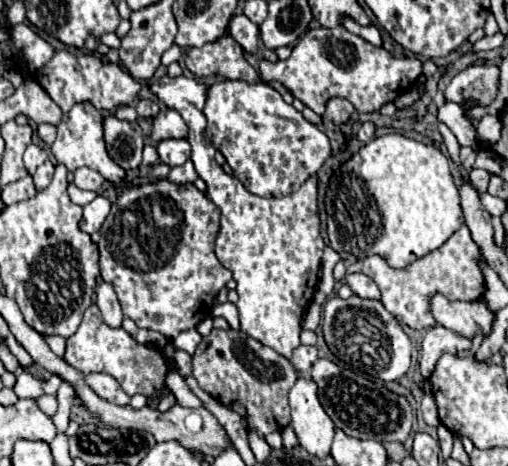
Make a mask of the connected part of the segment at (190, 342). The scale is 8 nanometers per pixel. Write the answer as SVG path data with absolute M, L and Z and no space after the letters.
M192 328L192 330L182 332L182 334L180 334L178 338L174 338L172 342L174 342L180 350L186 350L188 354L192 354L192 352L196 350L196 346L200 344L200 340L202 340L200 332L196 332L196 328Z

